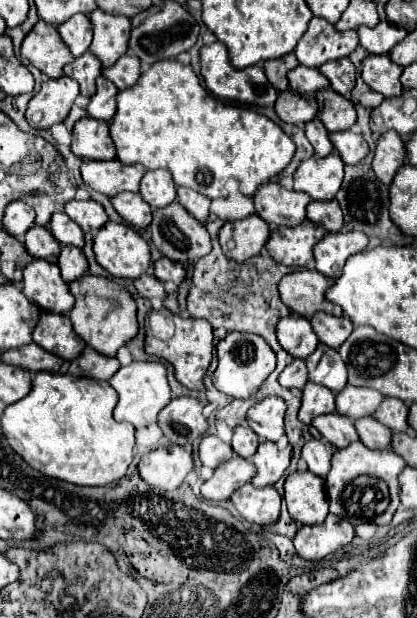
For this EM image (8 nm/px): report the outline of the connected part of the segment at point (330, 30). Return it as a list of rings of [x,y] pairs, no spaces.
[[[314,16],[308,24],[308,30],[300,38],[294,54],[302,66],[318,68],[326,60],[338,60],[354,52],[358,46],[356,30],[338,32],[330,22],[324,18]]]

